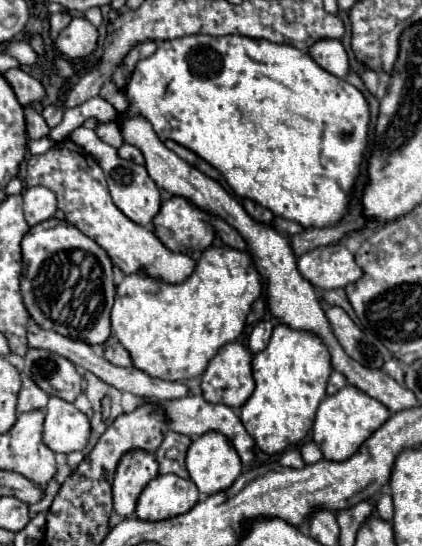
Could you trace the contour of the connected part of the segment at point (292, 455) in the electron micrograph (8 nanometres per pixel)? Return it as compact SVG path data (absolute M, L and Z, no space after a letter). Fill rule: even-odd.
M286 450L286 452L280 456L280 464L282 464L282 466L288 466L288 468L304 468L304 466L306 466L298 450Z

